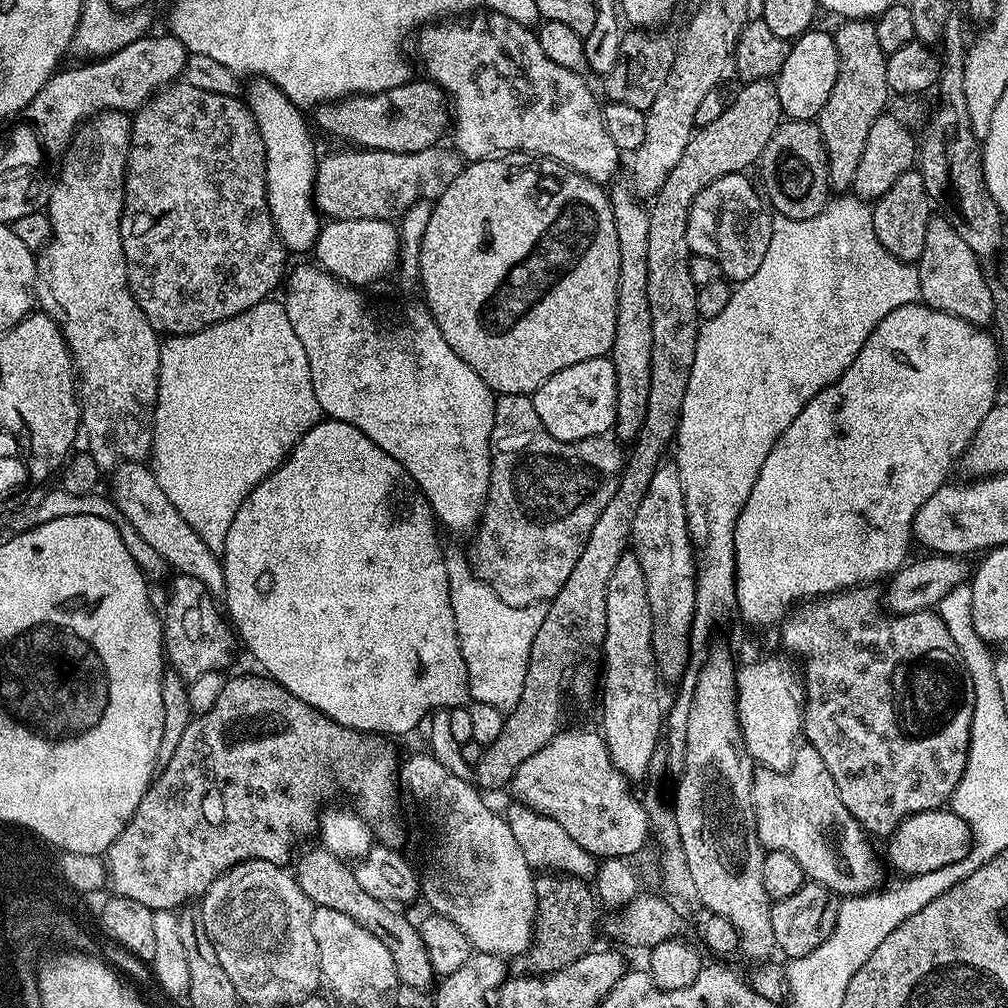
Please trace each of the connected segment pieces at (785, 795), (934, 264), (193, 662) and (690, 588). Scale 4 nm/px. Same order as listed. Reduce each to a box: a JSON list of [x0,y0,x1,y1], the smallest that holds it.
[[752,742,884,897],[918,215,995,326],[162,574,238,681],[630,462,698,680]]

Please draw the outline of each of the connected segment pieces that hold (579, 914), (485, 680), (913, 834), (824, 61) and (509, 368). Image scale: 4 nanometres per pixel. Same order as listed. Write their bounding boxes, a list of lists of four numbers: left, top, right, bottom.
[[526,870,598,973],[444,543,548,714],[887,807,970,877],[774,30,840,121],[418,152,618,396]]

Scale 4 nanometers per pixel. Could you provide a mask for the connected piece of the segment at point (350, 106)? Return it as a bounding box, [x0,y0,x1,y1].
[316,78,450,154]

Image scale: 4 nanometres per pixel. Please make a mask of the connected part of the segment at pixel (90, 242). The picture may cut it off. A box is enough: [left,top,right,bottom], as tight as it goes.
[34,112,161,470]

